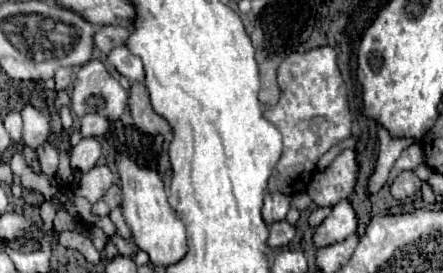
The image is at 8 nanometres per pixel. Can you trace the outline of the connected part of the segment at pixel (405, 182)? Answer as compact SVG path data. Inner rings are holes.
M406 170L402 172L390 186L392 190L392 196L396 200L404 200L404 198L410 198L416 190L420 190L420 178L412 172L412 170Z

